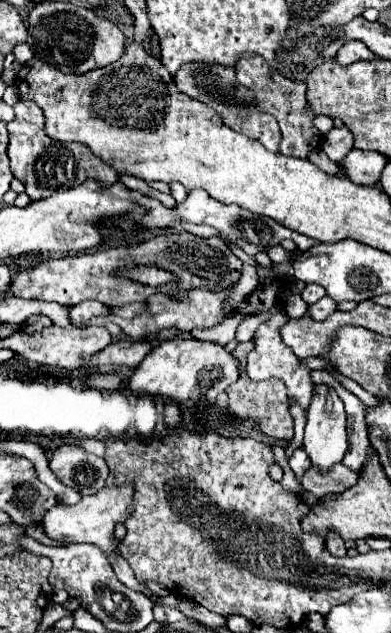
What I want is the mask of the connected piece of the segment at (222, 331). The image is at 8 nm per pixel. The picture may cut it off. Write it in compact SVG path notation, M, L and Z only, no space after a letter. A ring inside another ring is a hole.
M235 317L235 319L225 319L223 323L211 327L211 329L191 329L189 335L197 337L197 339L203 339L203 341L213 341L213 343L219 343L219 345L227 345L229 343L229 337L235 337L235 329L237 325L241 323L243 317Z

